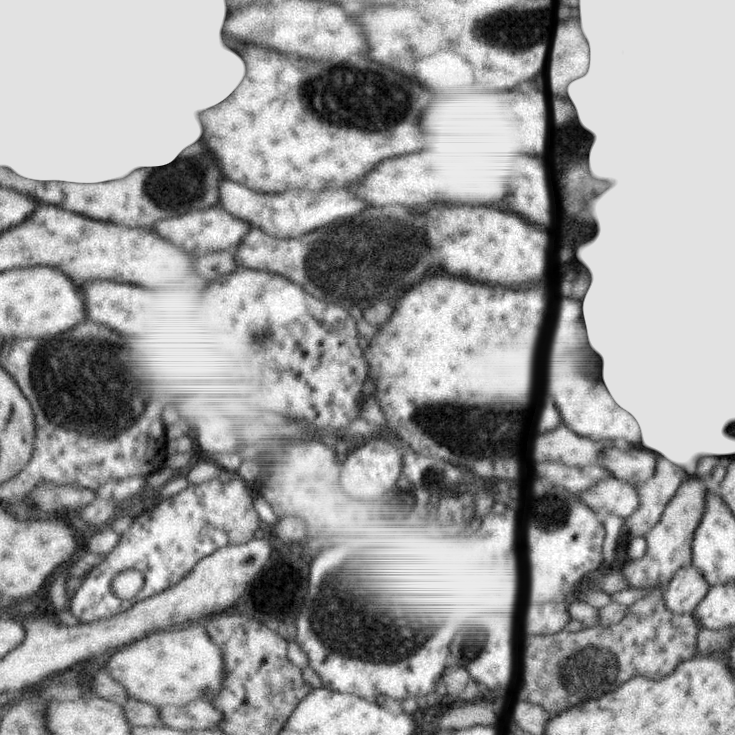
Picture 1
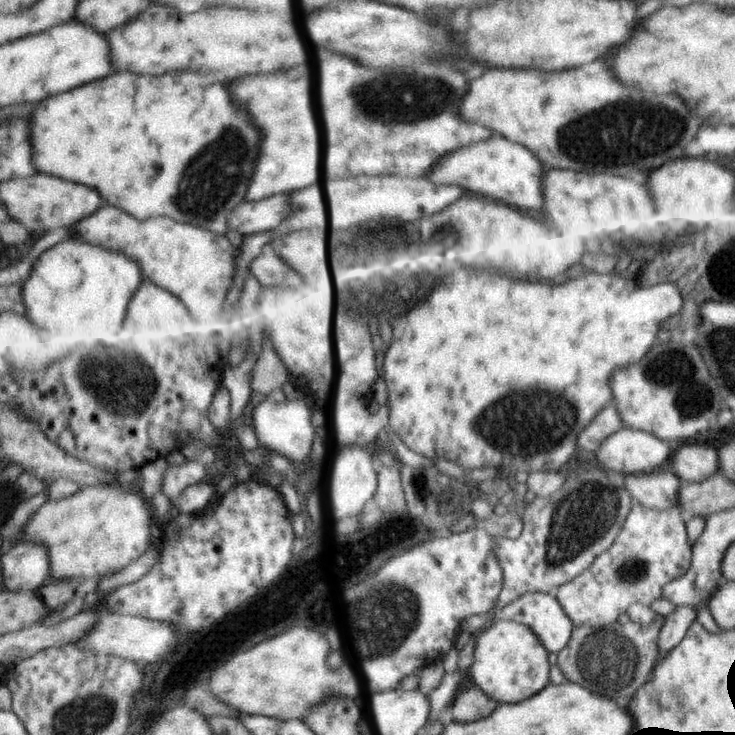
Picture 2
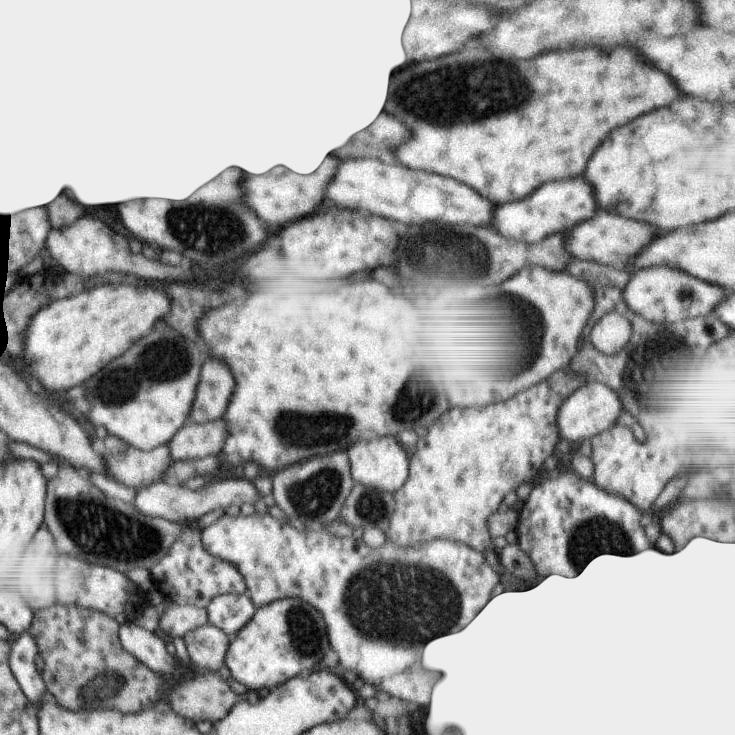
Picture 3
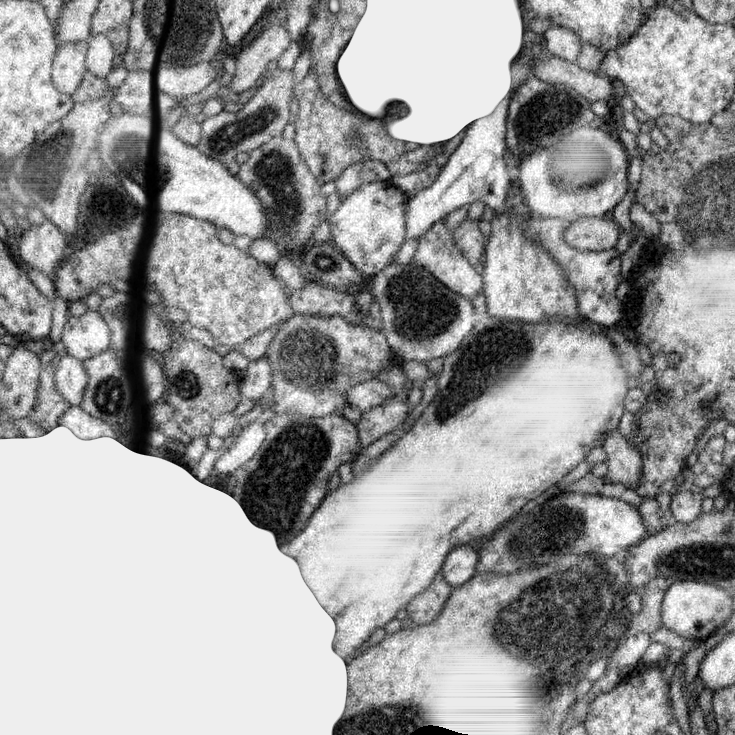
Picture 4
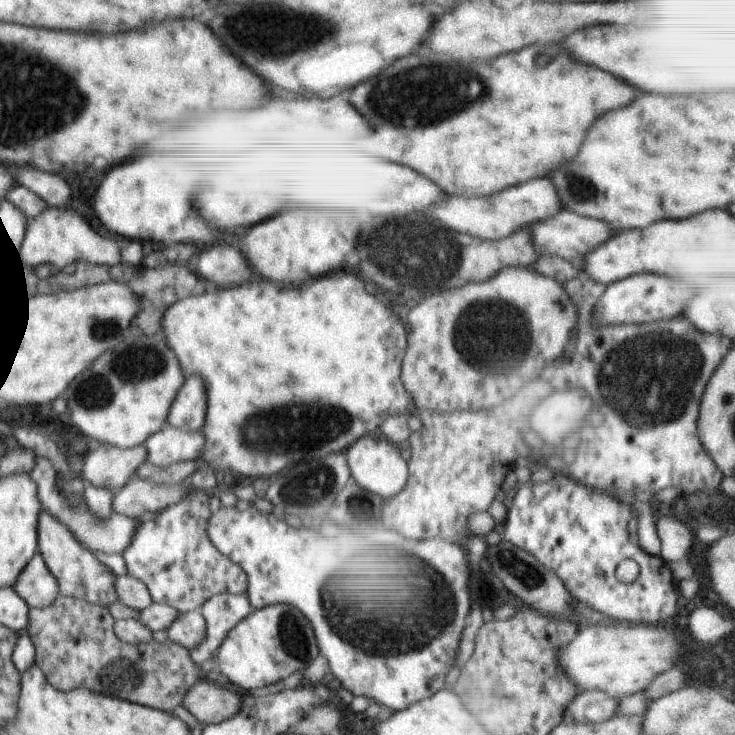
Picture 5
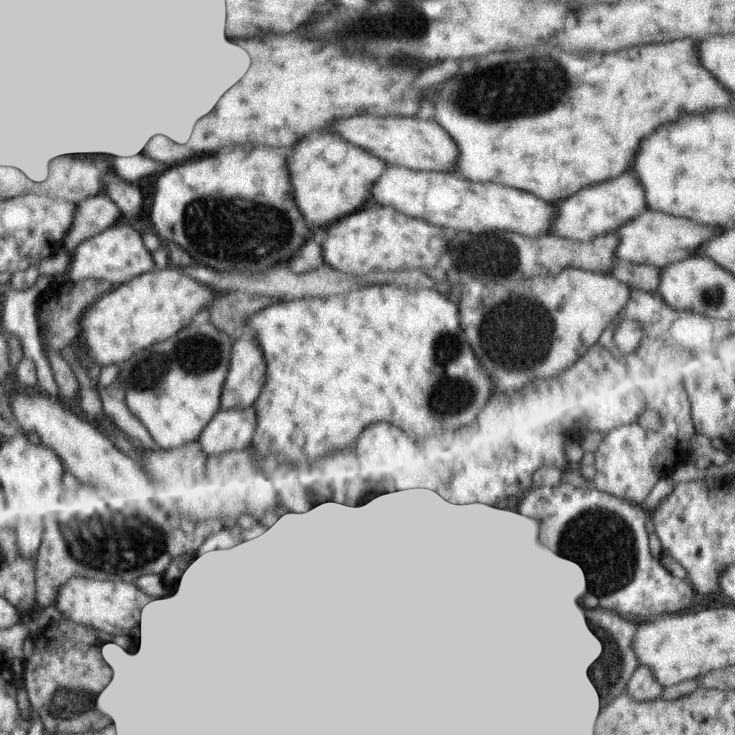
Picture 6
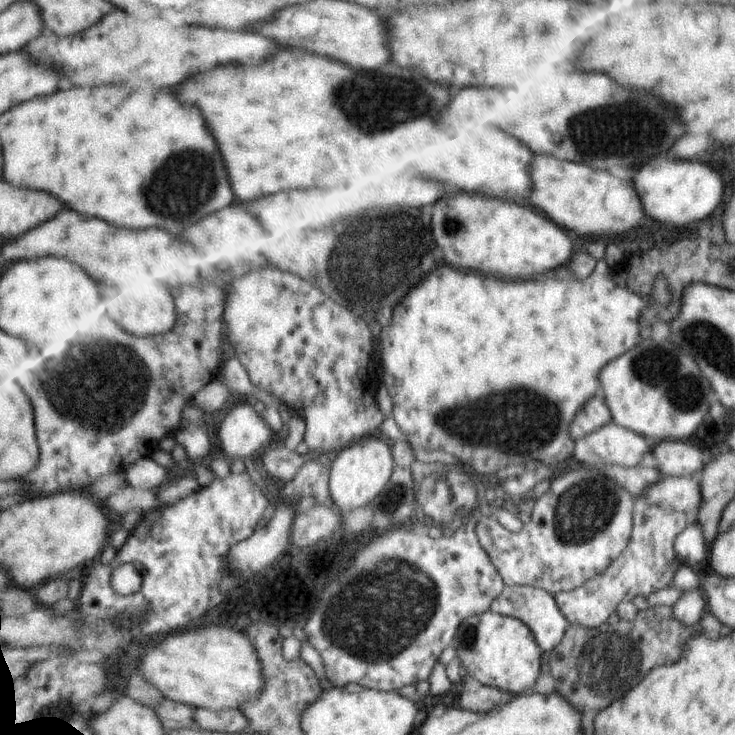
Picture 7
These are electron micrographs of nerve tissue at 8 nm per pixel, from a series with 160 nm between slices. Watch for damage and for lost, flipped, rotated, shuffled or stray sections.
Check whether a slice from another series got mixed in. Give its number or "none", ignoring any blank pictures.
4

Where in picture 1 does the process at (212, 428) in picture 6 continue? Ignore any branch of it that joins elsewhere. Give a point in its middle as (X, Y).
(561, 445)

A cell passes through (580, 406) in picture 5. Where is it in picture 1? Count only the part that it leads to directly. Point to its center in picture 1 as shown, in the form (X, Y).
(216, 434)

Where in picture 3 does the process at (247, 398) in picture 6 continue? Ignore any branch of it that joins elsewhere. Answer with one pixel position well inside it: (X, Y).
(211, 399)

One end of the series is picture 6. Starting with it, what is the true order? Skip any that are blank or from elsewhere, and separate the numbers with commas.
6, 3, 5, 1, 7, 2

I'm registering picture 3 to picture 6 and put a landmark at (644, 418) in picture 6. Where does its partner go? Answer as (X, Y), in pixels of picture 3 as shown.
(654, 417)

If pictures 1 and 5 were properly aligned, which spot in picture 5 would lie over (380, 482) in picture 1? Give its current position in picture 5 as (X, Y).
(370, 481)

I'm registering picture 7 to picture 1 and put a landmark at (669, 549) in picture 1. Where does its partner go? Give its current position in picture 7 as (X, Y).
(688, 546)

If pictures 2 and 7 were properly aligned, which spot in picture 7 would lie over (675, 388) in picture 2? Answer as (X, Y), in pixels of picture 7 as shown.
(682, 384)

